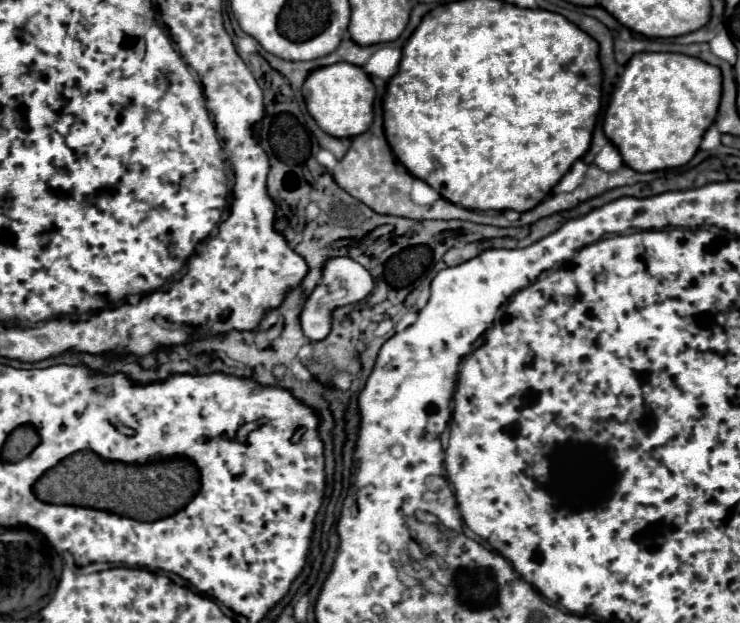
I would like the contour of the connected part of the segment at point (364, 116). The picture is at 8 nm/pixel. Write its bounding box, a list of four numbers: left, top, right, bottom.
[302,62,376,138]

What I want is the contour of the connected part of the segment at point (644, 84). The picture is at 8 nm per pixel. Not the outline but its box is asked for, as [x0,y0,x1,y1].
[604,52,722,172]

